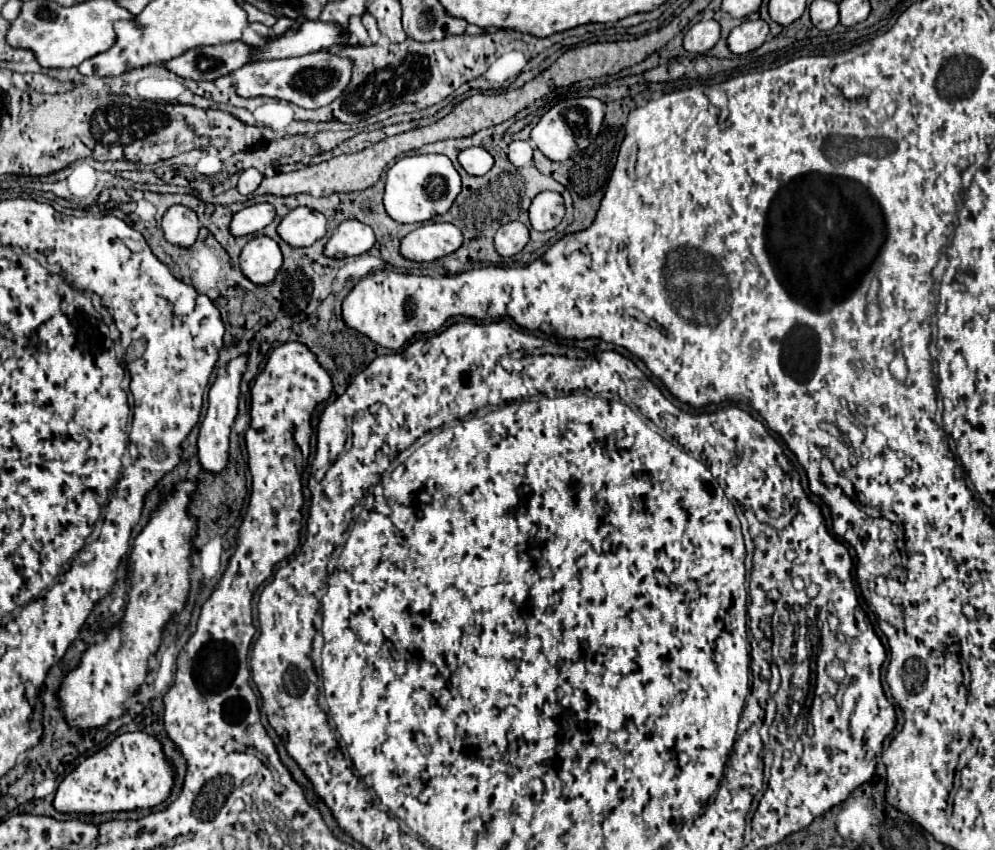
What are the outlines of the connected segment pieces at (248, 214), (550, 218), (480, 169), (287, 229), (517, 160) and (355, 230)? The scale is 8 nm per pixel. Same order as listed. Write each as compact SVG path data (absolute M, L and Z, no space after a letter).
M253 204L247 206L243 210L239 210L237 214L233 214L231 220L231 234L233 236L247 236L247 234L255 234L259 230L263 230L267 224L271 224L275 218L275 210L271 204Z
M541 192L533 198L529 208L529 220L531 226L539 232L547 232L555 228L565 214L563 198L557 192Z
M465 148L459 154L459 164L463 166L463 170L467 174L481 176L481 174L485 174L485 172L491 170L493 158L491 158L491 154L485 148Z
M293 208L277 226L279 236L297 248L311 246L327 234L327 220L321 212L309 208Z
M513 140L507 146L507 158L513 166L525 166L533 160L533 146L529 142L521 142L521 140Z
M343 220L329 238L329 242L325 244L323 252L329 258L347 258L371 250L373 244L375 234L367 224L359 220Z

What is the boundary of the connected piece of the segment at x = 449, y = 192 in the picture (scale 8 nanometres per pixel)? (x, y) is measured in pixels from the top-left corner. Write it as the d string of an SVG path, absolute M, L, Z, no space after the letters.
M413 154L397 160L387 172L383 204L387 214L401 224L425 222L445 214L461 190L461 176L443 154Z

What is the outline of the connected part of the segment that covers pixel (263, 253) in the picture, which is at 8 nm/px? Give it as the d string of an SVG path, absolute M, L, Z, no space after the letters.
M255 236L241 252L241 270L253 284L273 282L283 264L279 244L269 236Z

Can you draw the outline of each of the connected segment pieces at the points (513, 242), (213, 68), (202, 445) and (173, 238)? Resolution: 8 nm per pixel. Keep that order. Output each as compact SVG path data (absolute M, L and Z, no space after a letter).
M507 222L495 232L495 250L501 256L515 256L529 242L529 230L521 222Z
M237 40L227 44L191 48L185 54L163 62L163 66L181 78L215 80L241 68L247 62L249 62L249 46Z
M239 356L239 358L231 360L229 368L227 368L227 376L217 376L215 384L209 390L209 408L207 408L205 420L201 422L199 442L197 442L199 464L209 474L221 474L227 466L227 460L229 460L229 432L231 432L231 424L237 416L239 382L241 382L241 374L245 372L245 360L247 360L247 356Z
M181 204L171 206L163 216L163 232L171 244L189 248L199 234L197 214Z

